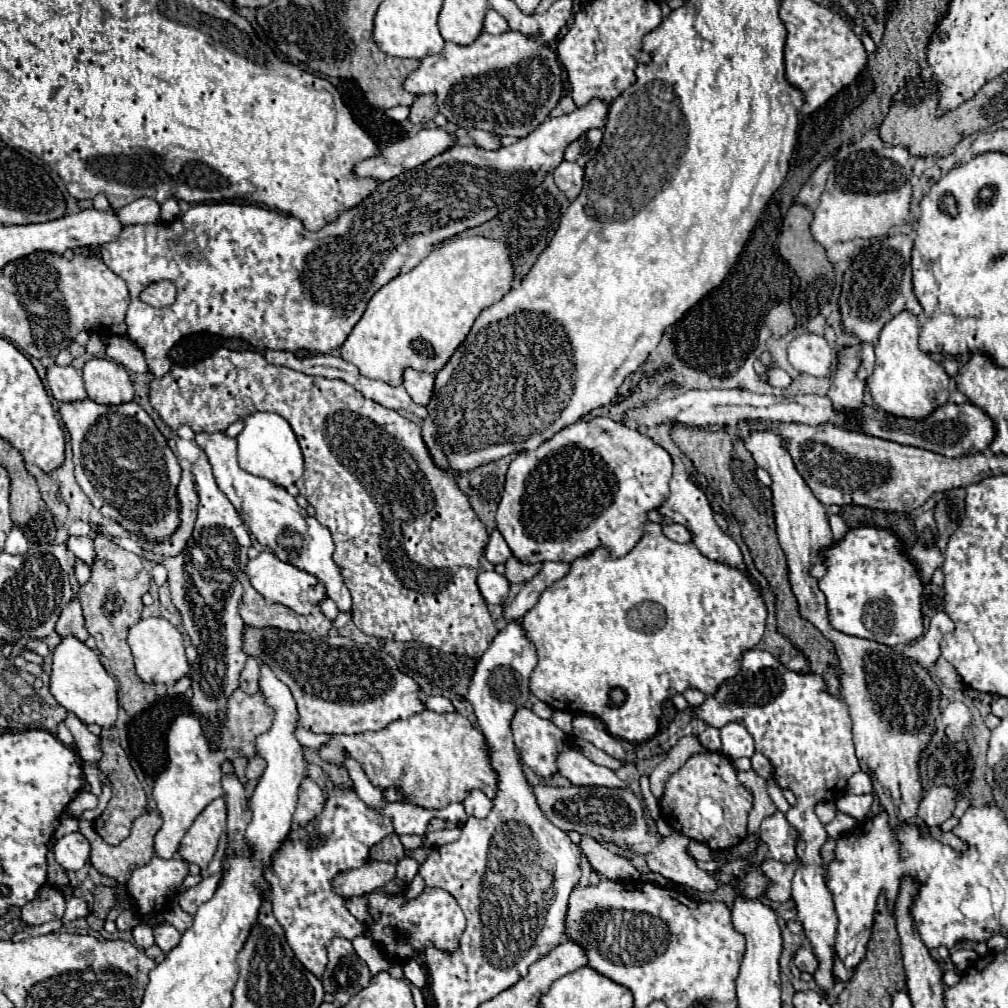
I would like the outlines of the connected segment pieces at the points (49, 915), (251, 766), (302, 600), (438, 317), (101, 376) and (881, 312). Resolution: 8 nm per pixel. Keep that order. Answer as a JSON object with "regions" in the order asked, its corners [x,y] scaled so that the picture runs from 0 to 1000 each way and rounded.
{"regions":[[[[42,879],[38,889],[22,901],[22,913],[26,917],[44,917],[63,907],[63,889],[50,879]]],[[[252,750],[250,754],[246,754],[244,772],[246,774],[256,774],[256,770],[260,770],[260,762],[264,762],[264,754],[260,754],[260,750]]],[[[258,548],[256,554],[248,556],[246,562],[246,573],[250,577],[250,581],[266,595],[266,597],[274,597],[274,599],[282,599],[284,603],[292,605],[294,609],[308,609],[310,603],[313,599],[317,599],[321,593],[323,593],[323,583],[306,567],[302,565],[296,565],[294,562],[290,560],[284,560],[284,558],[278,558],[270,548]]],[[[450,234],[433,244],[413,266],[409,266],[405,272],[393,274],[367,296],[357,319],[337,343],[339,355],[351,361],[359,373],[383,377],[383,381],[391,381],[391,385],[399,381],[399,369],[403,369],[403,365],[427,371],[437,369],[452,345],[458,341],[458,337],[462,337],[476,310],[492,302],[506,288],[508,264],[504,252],[506,250],[502,242],[478,234]]],[[[91,355],[81,369],[89,397],[97,401],[123,401],[133,395],[129,373],[121,361],[109,355]]],[[[899,232],[881,234],[863,242],[863,246],[855,248],[845,264],[837,272],[835,294],[833,294],[833,310],[837,327],[849,331],[853,339],[871,339],[871,331],[875,323],[895,308],[903,308],[909,313],[915,312],[915,304],[911,302],[905,286],[905,266],[903,266],[903,250],[905,236]]]]}

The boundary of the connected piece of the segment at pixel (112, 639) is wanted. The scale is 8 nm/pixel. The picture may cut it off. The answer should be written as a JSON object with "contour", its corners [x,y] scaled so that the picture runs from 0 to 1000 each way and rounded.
{"contour":[[[103,532],[93,534],[93,546],[95,546],[95,556],[91,560],[91,571],[83,581],[79,581],[77,593],[83,605],[85,623],[89,631],[93,631],[99,649],[109,657],[109,669],[117,675],[119,685],[129,692],[129,700],[133,706],[127,708],[133,710],[141,706],[145,700],[149,700],[155,692],[161,692],[165,688],[163,679],[145,679],[143,675],[139,675],[139,671],[133,665],[133,653],[129,641],[125,639],[127,623],[139,615],[143,603],[141,591],[149,583],[149,571],[143,565],[137,550],[115,542],[111,536]]]}

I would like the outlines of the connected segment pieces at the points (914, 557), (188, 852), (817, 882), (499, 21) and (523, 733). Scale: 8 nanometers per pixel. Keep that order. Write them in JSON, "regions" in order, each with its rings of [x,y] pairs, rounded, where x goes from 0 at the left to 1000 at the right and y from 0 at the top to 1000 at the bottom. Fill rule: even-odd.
{"regions":[[[[913,538],[909,542],[903,544],[903,548],[899,548],[903,552],[903,556],[909,560],[909,563],[913,565],[913,573],[917,579],[923,577],[925,569],[929,563],[935,562],[935,548],[931,544],[917,544]]],[[[214,792],[200,804],[200,808],[183,827],[177,843],[179,849],[187,857],[192,855],[198,861],[204,861],[216,841],[222,821],[224,821],[224,796],[222,792]]],[[[744,643],[736,649],[734,665],[728,675],[720,675],[708,688],[700,690],[694,700],[687,702],[687,710],[708,722],[716,722],[722,716],[736,718],[748,732],[750,746],[766,756],[772,780],[786,784],[790,790],[790,800],[780,806],[780,813],[792,825],[790,849],[796,855],[786,873],[786,893],[790,895],[792,913],[812,952],[808,972],[812,980],[821,986],[829,974],[825,958],[831,909],[827,905],[827,891],[817,877],[817,859],[812,847],[821,827],[808,808],[808,800],[815,794],[831,794],[843,770],[853,764],[847,748],[845,716],[839,698],[821,688],[812,669],[784,667],[764,647],[752,643]]],[[[484,10],[482,12],[482,20],[480,20],[480,32],[494,36],[494,34],[498,34],[502,30],[504,30],[502,20],[492,10]]],[[[514,702],[508,712],[508,726],[518,754],[534,770],[542,772],[552,766],[552,748],[563,740],[563,730],[548,714],[540,714],[524,702]]]]}

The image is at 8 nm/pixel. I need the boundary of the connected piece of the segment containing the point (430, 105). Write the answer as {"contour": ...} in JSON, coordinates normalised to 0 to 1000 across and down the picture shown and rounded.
{"contour":[[[417,95],[407,105],[407,121],[425,123],[435,113],[435,105],[431,103],[431,95]]]}

